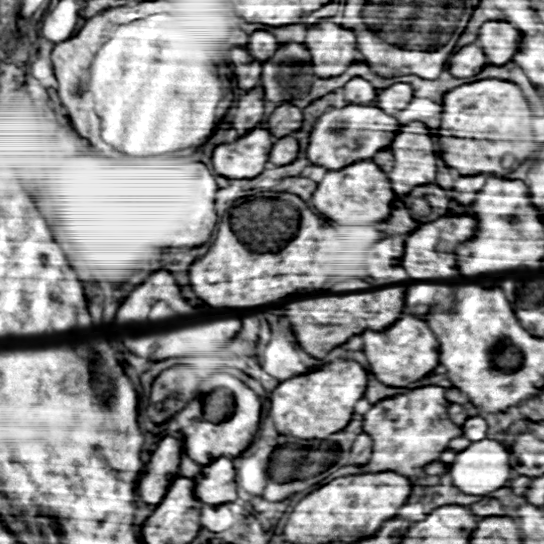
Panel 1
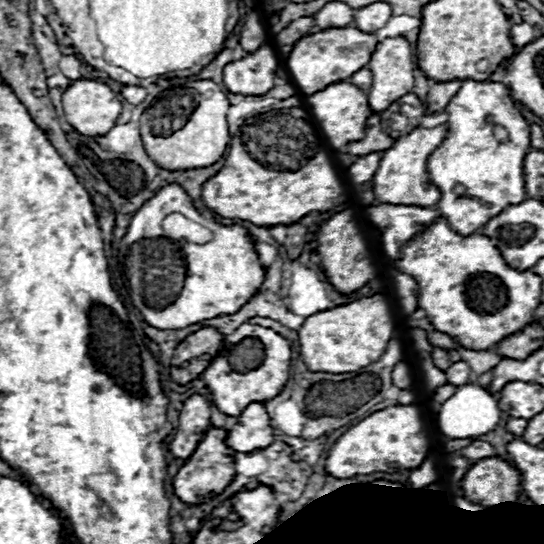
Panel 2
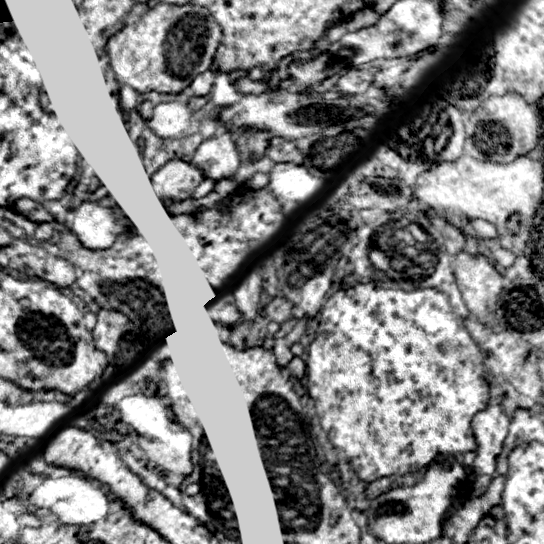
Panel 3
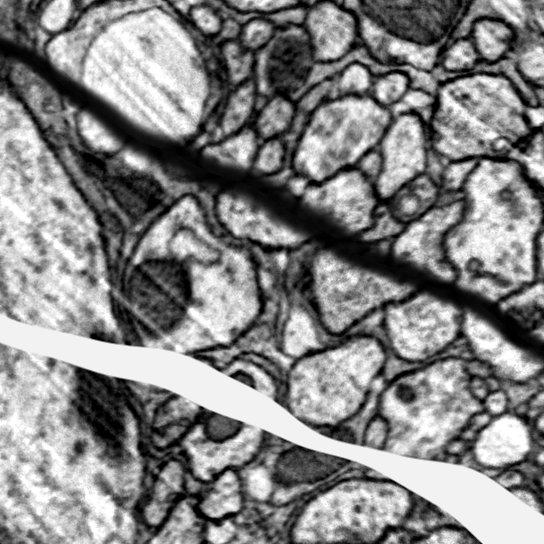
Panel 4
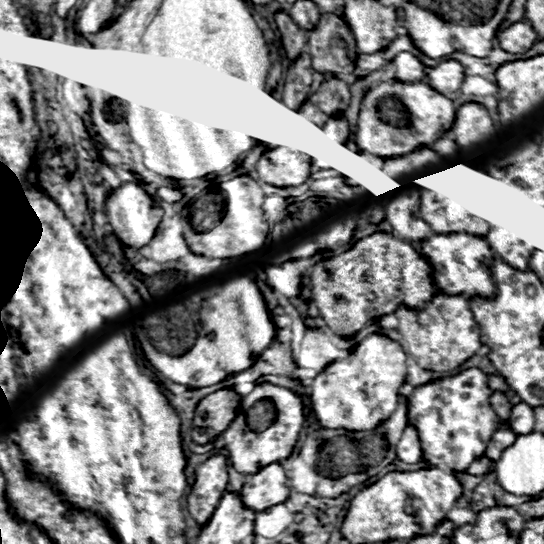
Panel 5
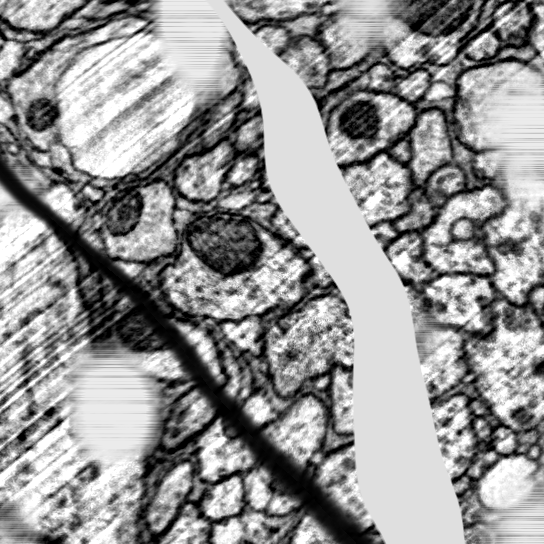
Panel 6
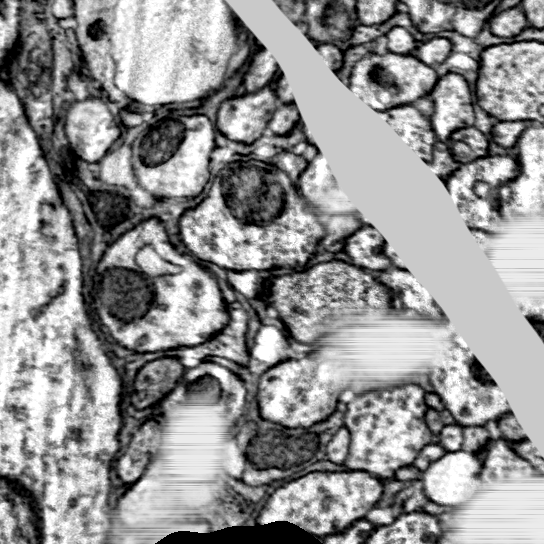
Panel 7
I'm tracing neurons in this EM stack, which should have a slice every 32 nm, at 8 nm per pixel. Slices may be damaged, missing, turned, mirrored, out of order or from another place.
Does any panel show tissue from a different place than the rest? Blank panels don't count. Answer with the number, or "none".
3

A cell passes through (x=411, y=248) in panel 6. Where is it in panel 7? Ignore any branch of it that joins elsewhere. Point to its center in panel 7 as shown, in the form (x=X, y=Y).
(x=365, y=249)

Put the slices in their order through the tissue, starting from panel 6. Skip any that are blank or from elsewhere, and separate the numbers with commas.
6, 5, 7, 1, 4, 2

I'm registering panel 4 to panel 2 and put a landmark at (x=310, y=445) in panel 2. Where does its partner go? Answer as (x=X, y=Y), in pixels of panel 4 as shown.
(x=279, y=510)

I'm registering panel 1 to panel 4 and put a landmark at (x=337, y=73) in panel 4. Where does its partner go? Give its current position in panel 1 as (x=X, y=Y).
(x=339, y=87)

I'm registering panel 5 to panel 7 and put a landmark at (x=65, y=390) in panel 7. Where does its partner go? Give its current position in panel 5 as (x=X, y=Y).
(x=124, y=427)

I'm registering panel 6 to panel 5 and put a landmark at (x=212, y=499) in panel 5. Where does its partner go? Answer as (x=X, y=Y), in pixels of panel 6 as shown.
(x=174, y=508)

